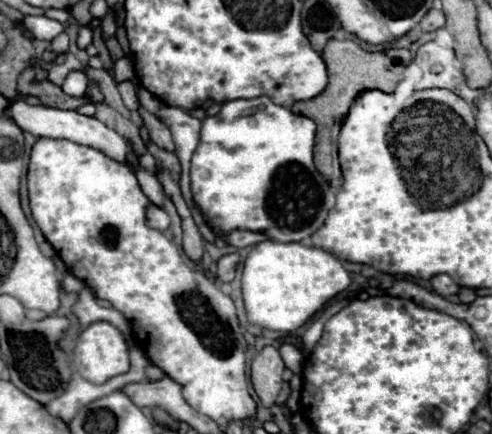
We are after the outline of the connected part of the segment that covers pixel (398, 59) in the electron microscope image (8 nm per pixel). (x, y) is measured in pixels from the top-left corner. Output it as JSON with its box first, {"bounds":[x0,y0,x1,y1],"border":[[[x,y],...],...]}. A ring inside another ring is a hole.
{"bounds":[292,39,412,187],"border":[[[330,39],[322,51],[322,59],[328,67],[328,87],[316,95],[314,99],[308,101],[298,101],[292,105],[292,111],[308,115],[310,119],[316,119],[318,133],[316,133],[316,147],[314,147],[314,159],[316,159],[316,169],[332,183],[332,187],[342,185],[342,173],[338,165],[338,157],[334,157],[336,151],[336,139],[340,125],[348,113],[348,107],[356,99],[358,93],[368,91],[368,89],[380,89],[384,93],[392,93],[394,87],[402,81],[404,69],[412,61],[412,55],[408,49],[388,49],[388,51],[364,51],[356,41],[338,41]]]}

